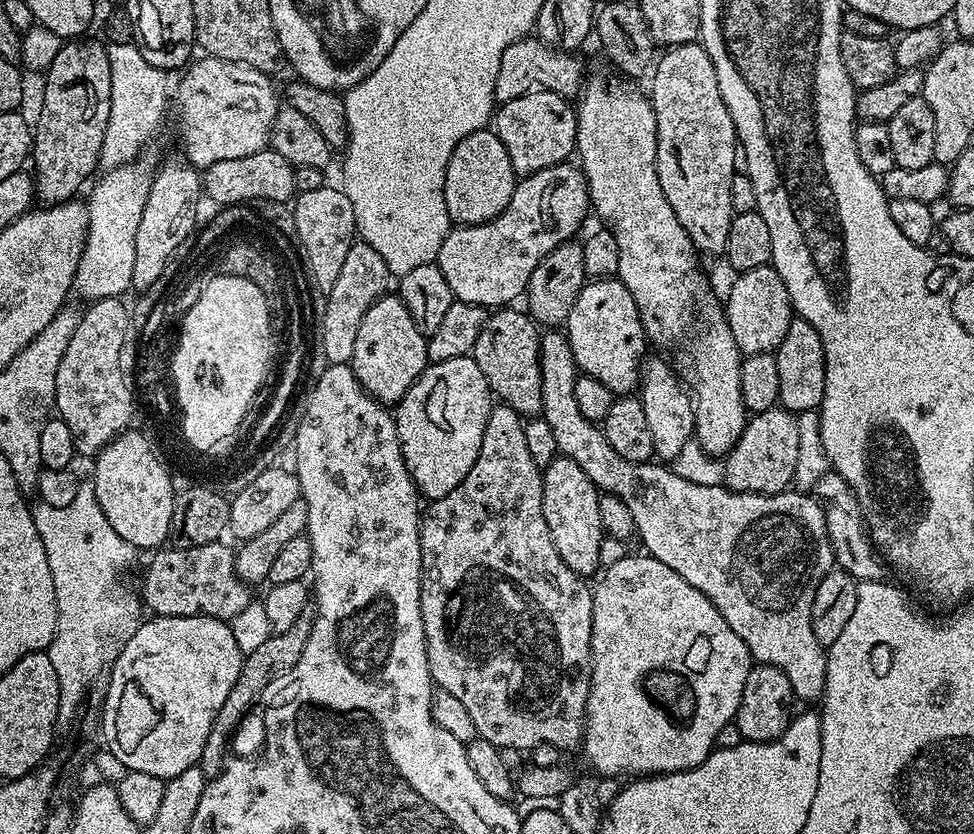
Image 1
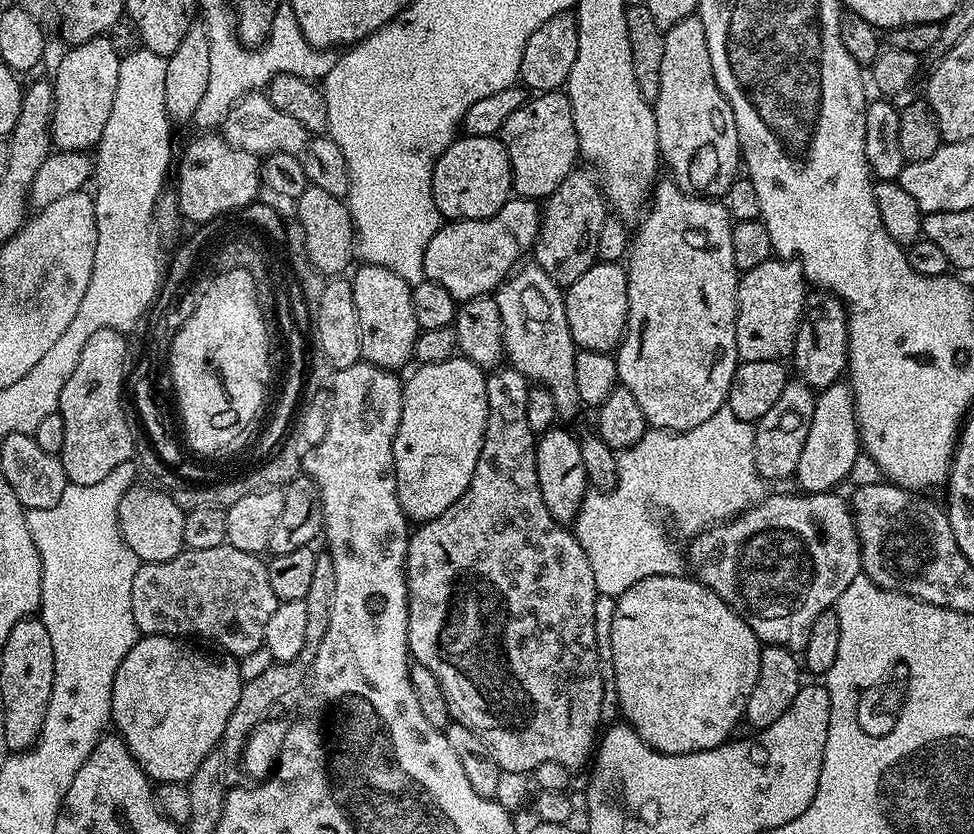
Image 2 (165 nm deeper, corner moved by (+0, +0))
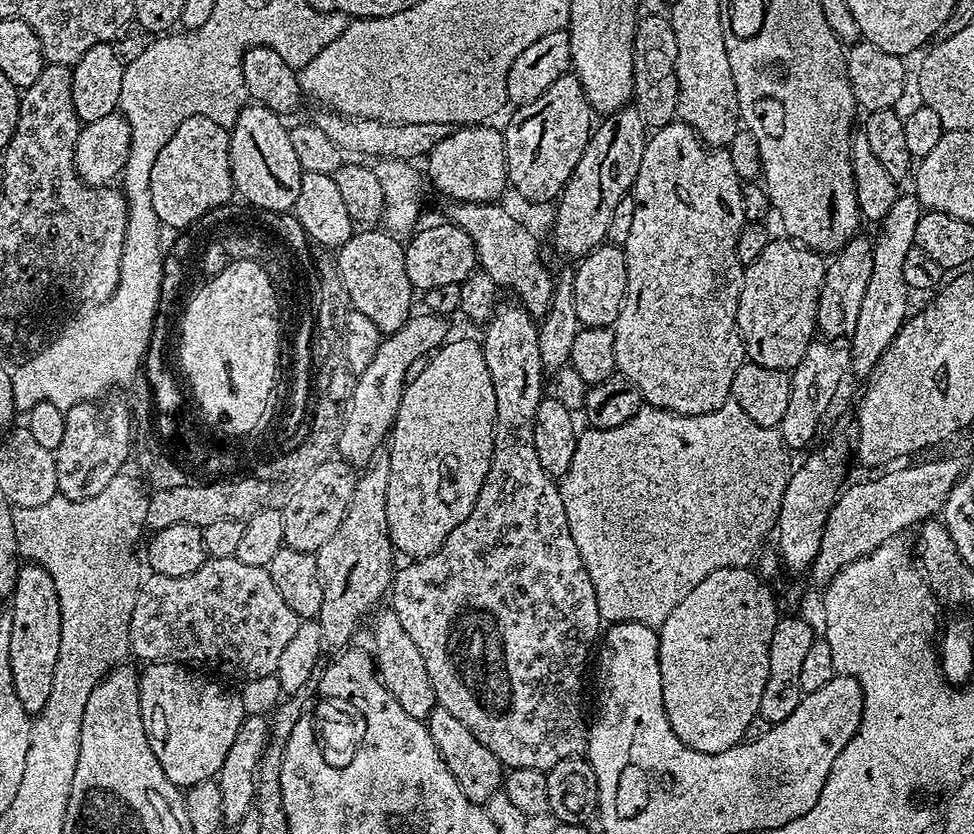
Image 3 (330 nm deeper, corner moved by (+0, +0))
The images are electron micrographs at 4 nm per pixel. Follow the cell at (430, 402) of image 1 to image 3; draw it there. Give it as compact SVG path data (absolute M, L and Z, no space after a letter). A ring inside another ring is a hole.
M449 339L440 345L435 352L428 356L428 365L418 378L408 381L404 386L402 402L398 406L398 414L392 423L390 439L386 447L390 454L390 482L386 490L386 522L388 533L392 539L392 547L404 558L419 558L434 554L438 546L446 542L450 530L462 522L466 522L466 514L474 510L474 502L478 498L478 490L482 490L482 482L486 482L486 474L490 470L490 458L492 457L492 428L496 425L496 403L494 402L494 382L490 382L490 370L486 370L486 358L484 349L479 343L472 340Z

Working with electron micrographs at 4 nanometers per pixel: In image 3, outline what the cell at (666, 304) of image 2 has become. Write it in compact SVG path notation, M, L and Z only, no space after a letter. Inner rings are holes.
M673 122L655 129L644 141L642 166L638 166L636 183L634 185L636 209L634 210L634 223L630 226L630 238L622 245L624 261L626 262L626 294L620 307L620 313L614 325L616 337L614 350L616 351L616 366L619 375L625 376L640 391L645 405L661 408L674 414L683 416L697 416L710 414L710 410L718 410L732 395L734 374L746 362L744 341L740 338L740 330L736 326L738 314L738 298L744 281L745 265L741 264L736 247L738 234L745 226L744 211L742 210L742 179L736 173L736 164L728 150L717 150L700 139L689 124Z

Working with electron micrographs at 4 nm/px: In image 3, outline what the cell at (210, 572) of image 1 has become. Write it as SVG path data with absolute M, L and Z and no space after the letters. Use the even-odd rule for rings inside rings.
M208 558L205 559L194 574L185 576L158 576L148 574L141 579L140 589L134 602L134 614L130 614L130 626L128 627L128 647L133 657L137 656L140 662L155 662L157 660L168 660L172 664L186 664L189 666L204 666L200 664L209 664L212 668L217 668L220 672L225 672L228 676L237 676L240 682L257 680L263 676L274 676L278 670L278 661L282 658L282 650L286 650L290 638L294 638L295 631L298 630L301 619L286 606L286 601L282 594L278 594L278 586L274 586L274 578L270 578L267 568L262 566L246 566L246 562L238 562L238 558Z

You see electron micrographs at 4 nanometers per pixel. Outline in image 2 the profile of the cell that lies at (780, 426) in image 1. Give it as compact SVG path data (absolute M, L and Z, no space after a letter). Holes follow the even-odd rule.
M799 378L789 379L778 402L774 402L774 406L770 406L770 410L766 410L766 414L755 421L754 462L765 481L795 477L798 457L802 454L802 446L806 446L806 434L810 434L816 398L817 393Z

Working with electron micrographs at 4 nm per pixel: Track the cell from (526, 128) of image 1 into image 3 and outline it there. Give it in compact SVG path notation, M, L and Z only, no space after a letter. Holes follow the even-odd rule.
M566 74L562 78L558 78L558 82L554 82L554 86L550 86L550 90L546 90L546 94L541 94L539 98L534 98L534 102L519 105L515 111L516 113L509 118L508 125L503 125L502 128L504 134L504 153L506 154L506 166L508 167L508 182L511 191L516 191L522 199L529 200L532 204L544 204L547 200L549 202L555 201L559 197L560 191L566 186L570 174L574 174L574 166L578 166L578 158L582 158L582 150L586 150L588 139L591 138L594 131L594 113L590 105L588 105L588 99L584 93L582 82L575 74Z

